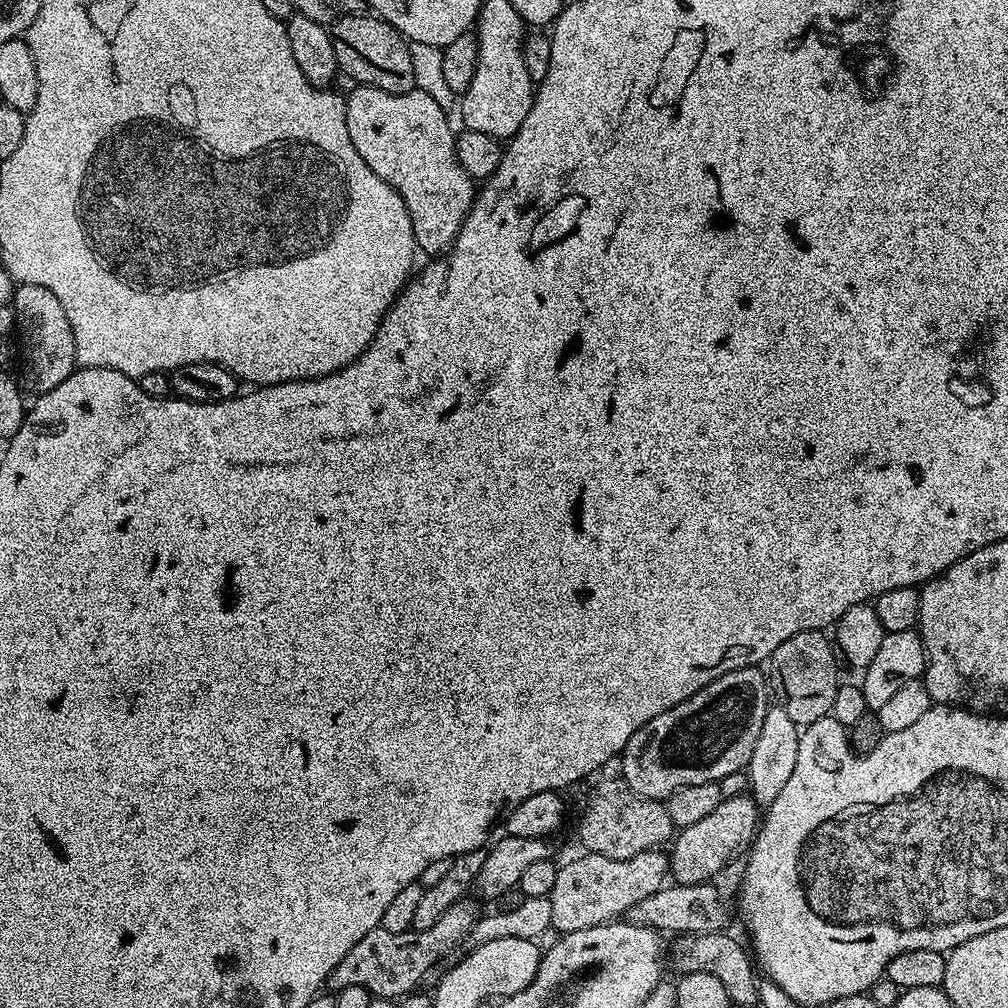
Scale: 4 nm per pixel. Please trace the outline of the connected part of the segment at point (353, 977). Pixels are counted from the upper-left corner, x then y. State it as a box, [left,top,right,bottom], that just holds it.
[326,898,478,998]

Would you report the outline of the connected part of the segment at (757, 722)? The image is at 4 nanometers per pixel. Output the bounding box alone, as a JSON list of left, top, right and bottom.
[618,666,770,802]

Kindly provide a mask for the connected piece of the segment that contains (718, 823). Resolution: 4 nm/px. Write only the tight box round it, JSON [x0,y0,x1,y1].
[670,795,761,884]

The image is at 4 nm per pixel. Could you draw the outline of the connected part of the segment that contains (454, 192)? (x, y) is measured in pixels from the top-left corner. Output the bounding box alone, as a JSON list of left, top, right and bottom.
[344,86,478,254]

